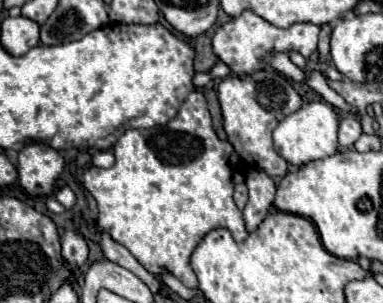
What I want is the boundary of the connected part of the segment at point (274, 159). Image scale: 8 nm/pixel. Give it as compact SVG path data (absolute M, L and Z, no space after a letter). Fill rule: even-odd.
M267 68L251 74L245 80L237 76L227 76L225 80L221 80L217 94L223 112L223 126L235 152L247 164L265 170L269 176L285 176L287 162L275 152L271 132L285 116L301 108L301 96L293 90L291 82L283 74Z

